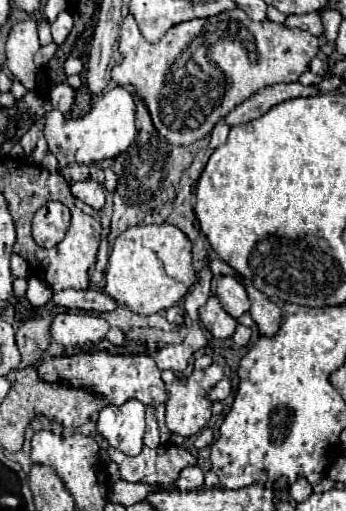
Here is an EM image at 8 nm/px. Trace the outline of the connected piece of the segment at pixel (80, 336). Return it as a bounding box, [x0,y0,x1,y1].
[49,313,109,349]

